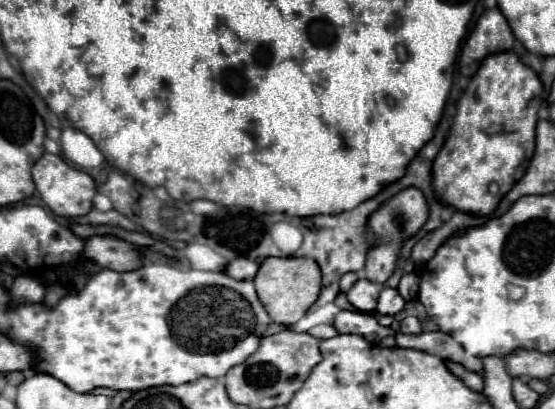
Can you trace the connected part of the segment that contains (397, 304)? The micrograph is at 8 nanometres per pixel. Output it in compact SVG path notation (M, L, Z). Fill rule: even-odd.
M384 287L382 293L380 293L380 297L378 297L378 307L376 307L376 311L378 311L380 315L396 315L396 313L402 311L404 303L406 303L406 301L400 297L400 293L398 293L396 289Z

